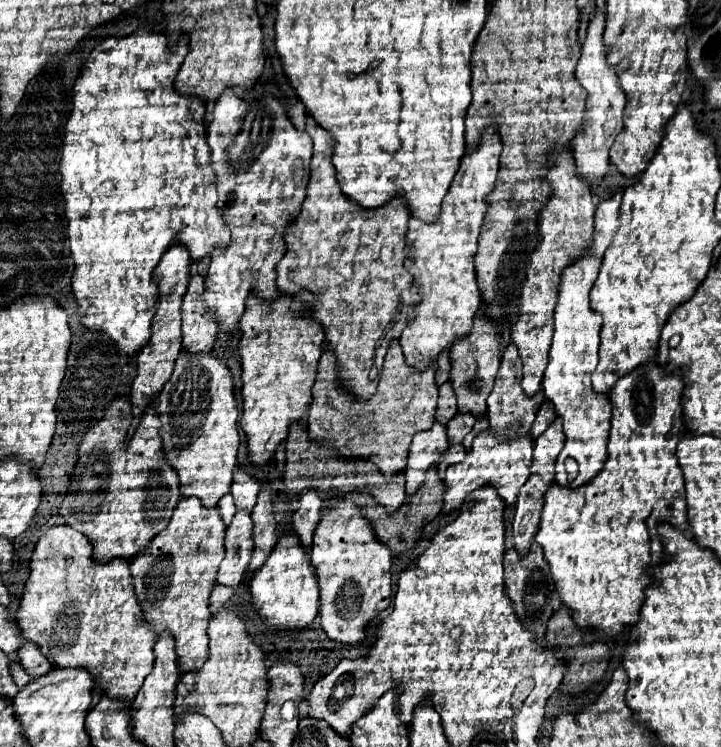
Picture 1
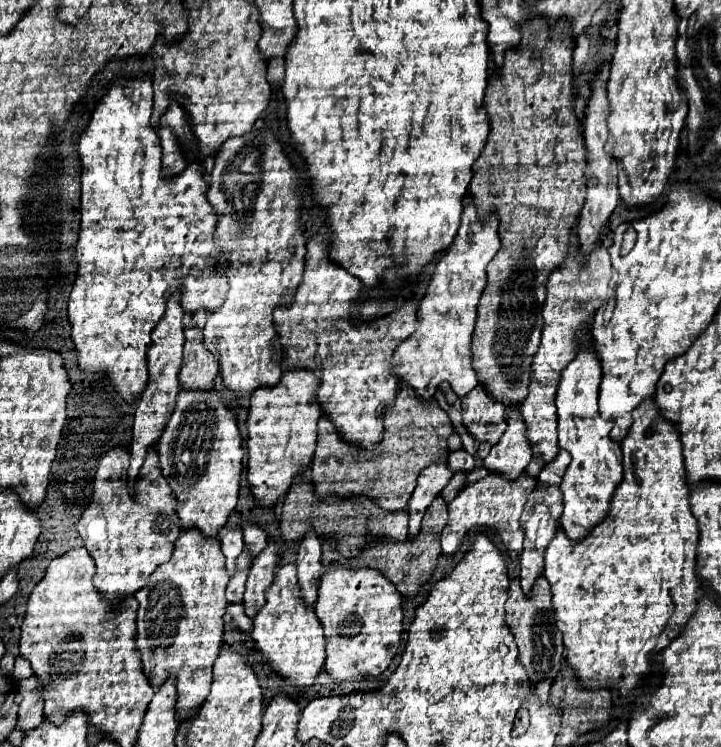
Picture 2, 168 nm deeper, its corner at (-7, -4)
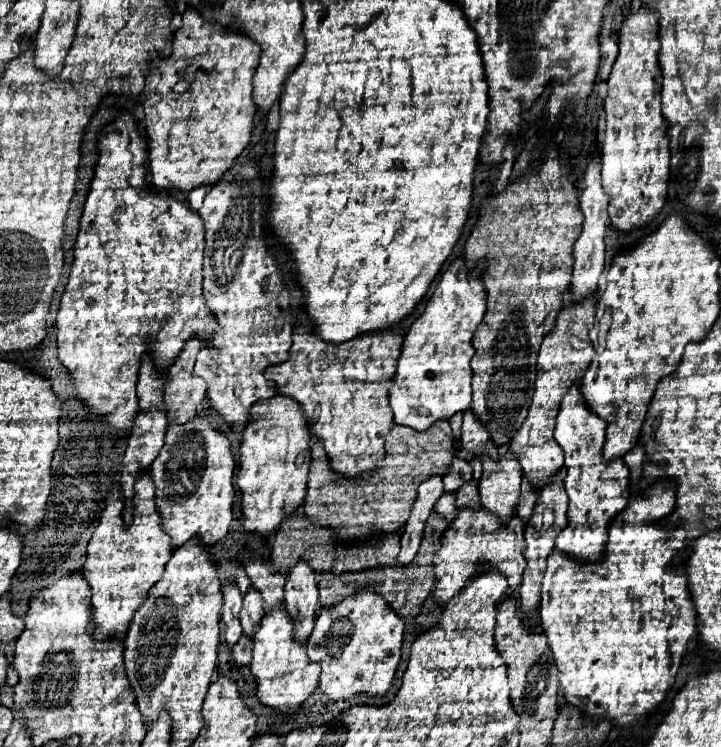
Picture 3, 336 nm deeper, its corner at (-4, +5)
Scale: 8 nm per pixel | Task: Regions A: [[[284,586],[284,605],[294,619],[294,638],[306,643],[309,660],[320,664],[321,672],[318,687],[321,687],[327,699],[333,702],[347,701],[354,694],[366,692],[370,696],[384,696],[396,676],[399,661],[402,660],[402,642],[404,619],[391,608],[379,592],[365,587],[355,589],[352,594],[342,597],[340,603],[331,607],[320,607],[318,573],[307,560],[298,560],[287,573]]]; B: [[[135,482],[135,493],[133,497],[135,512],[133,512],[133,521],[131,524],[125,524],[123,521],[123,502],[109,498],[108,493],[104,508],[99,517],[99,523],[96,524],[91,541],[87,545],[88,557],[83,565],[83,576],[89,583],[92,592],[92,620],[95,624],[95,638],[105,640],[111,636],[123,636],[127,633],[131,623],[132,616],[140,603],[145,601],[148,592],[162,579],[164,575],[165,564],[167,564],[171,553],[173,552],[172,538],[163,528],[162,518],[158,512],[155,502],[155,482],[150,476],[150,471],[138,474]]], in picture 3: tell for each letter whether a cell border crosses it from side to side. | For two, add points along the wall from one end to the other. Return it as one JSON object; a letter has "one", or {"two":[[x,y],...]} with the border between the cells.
{"A":{"two":[[320,607],[313,625],[306,642]]},"B":"one"}

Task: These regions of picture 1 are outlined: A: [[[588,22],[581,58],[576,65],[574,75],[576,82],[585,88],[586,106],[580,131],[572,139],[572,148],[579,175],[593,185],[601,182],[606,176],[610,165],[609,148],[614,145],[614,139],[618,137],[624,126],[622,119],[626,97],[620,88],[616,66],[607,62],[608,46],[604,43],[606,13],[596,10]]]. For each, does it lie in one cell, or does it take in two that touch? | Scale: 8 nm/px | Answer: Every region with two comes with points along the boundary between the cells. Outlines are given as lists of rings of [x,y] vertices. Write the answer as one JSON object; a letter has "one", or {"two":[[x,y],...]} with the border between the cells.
{"A":"one"}

